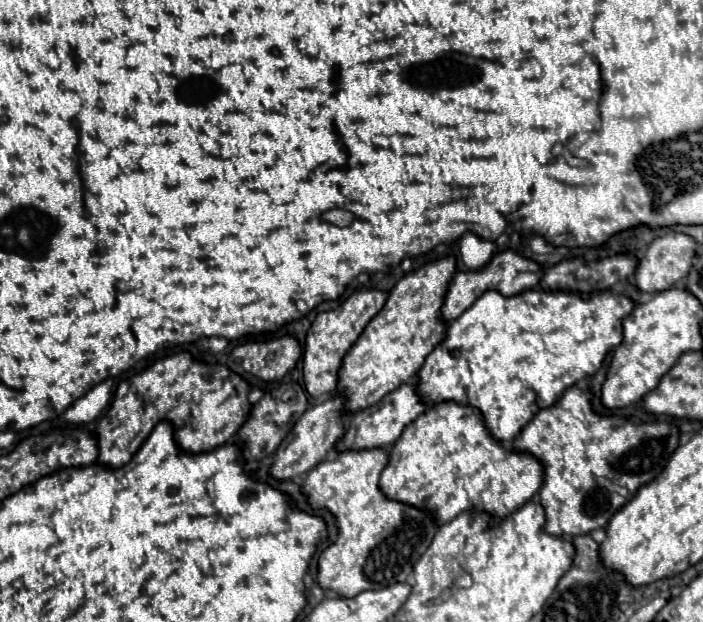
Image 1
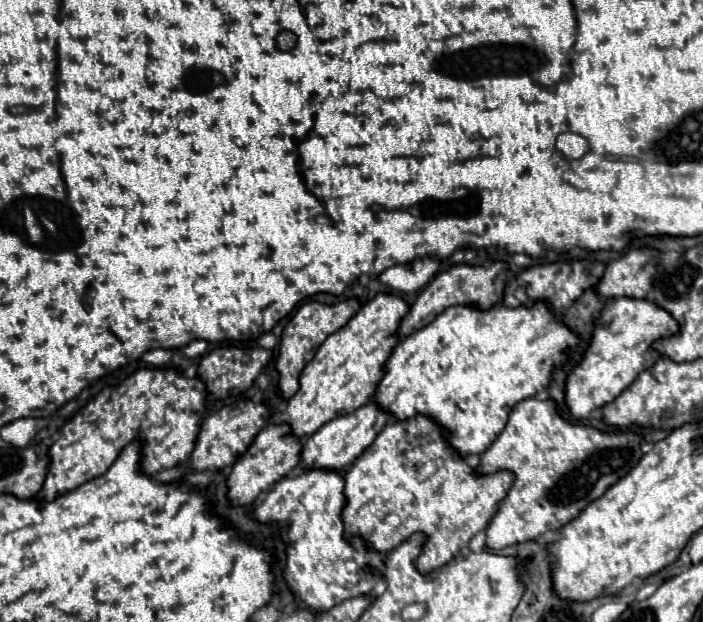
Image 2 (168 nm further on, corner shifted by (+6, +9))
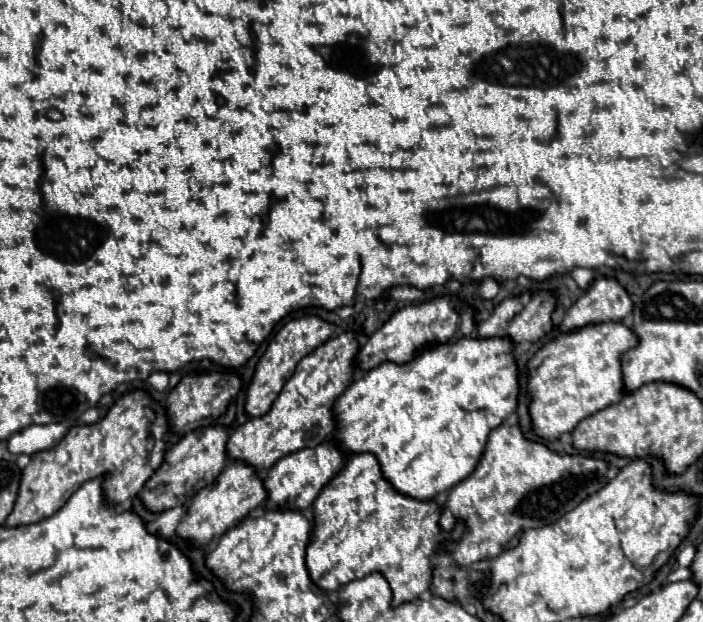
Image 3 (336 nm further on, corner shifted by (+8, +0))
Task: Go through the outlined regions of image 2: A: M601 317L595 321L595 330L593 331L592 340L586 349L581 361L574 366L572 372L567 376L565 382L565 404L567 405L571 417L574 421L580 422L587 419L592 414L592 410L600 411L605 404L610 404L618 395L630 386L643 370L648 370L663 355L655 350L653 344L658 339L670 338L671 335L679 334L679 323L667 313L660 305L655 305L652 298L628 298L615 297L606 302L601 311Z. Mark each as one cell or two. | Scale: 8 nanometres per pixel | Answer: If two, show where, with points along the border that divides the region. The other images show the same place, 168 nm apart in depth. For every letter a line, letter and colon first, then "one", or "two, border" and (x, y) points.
A: one

